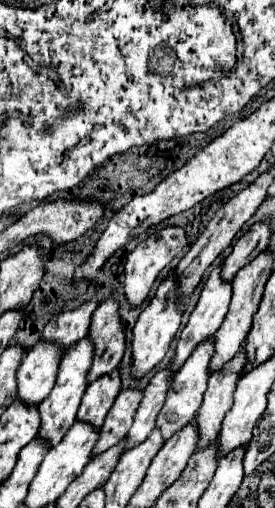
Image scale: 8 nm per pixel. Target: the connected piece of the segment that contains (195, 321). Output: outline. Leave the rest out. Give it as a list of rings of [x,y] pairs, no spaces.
[[[220,264],[208,276],[200,300],[194,312],[190,314],[186,328],[180,334],[176,356],[174,356],[174,368],[180,368],[186,362],[186,358],[192,354],[198,342],[214,336],[214,332],[220,328],[228,312],[230,296],[232,296],[232,284],[228,280],[222,280],[222,264]]]

